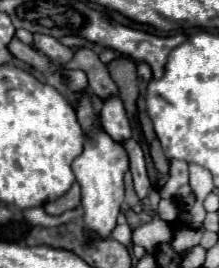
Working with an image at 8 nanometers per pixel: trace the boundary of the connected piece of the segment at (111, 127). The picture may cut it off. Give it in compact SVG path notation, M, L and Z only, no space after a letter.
M111 97L103 103L101 123L113 141L119 141L121 145L125 145L125 141L131 139L131 125L119 97Z

